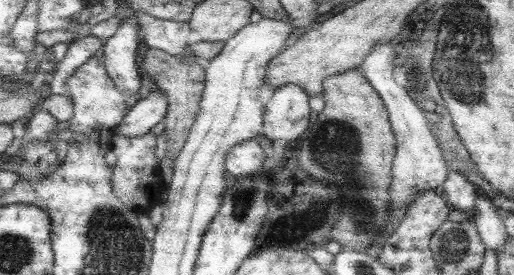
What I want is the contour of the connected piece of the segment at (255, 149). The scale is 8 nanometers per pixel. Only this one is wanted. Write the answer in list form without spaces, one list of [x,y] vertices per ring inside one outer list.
[[[247,139],[238,145],[233,145],[224,158],[224,169],[230,175],[237,177],[251,176],[264,171],[263,163],[266,153],[257,139]]]

